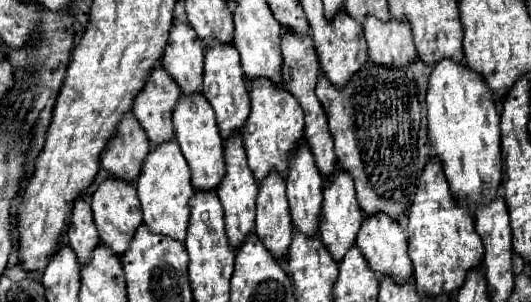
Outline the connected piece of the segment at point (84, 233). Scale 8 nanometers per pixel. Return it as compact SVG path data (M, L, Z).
M78 198L74 204L74 214L72 214L72 224L68 228L68 244L76 252L78 262L90 262L90 250L98 246L100 238L92 220L92 210L90 204L84 198Z

